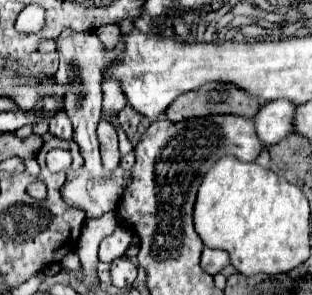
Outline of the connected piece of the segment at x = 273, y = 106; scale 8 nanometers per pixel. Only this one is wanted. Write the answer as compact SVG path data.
M286 99L266 101L254 117L254 129L258 139L266 147L270 147L276 145L280 139L288 137L294 127L294 115L296 115L296 105L292 105Z

